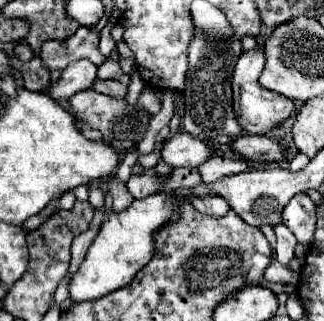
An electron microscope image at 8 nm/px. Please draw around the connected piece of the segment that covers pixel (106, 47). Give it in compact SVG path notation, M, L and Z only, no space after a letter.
M109 20L107 22L107 26L101 30L101 42L99 42L99 48L101 48L101 52L105 54L105 56L109 56L113 50L115 50L115 40L111 38L111 28L115 26L115 20Z

